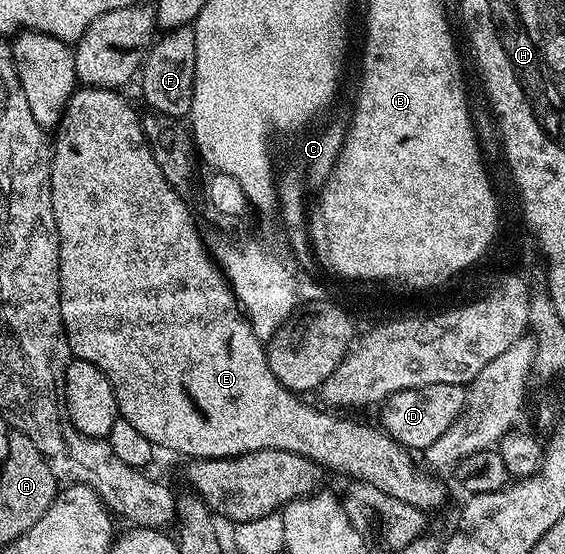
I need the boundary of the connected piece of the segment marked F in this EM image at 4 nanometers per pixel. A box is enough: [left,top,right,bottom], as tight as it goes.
[138,26,196,120]

